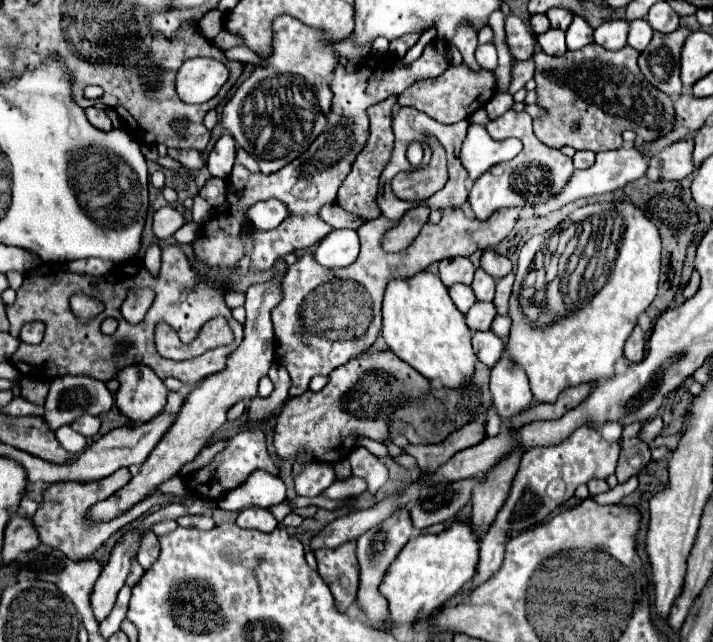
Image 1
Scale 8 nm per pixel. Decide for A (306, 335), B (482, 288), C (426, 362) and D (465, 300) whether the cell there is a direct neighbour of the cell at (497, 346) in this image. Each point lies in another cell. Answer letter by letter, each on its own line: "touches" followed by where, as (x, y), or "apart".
A: apart
B: apart
C: touches (473, 349)
D: apart

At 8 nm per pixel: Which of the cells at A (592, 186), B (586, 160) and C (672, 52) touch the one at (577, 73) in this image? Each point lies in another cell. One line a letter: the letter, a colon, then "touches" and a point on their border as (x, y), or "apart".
A: touches (610, 150)
B: touches (586, 150)
C: touches (649, 81)

